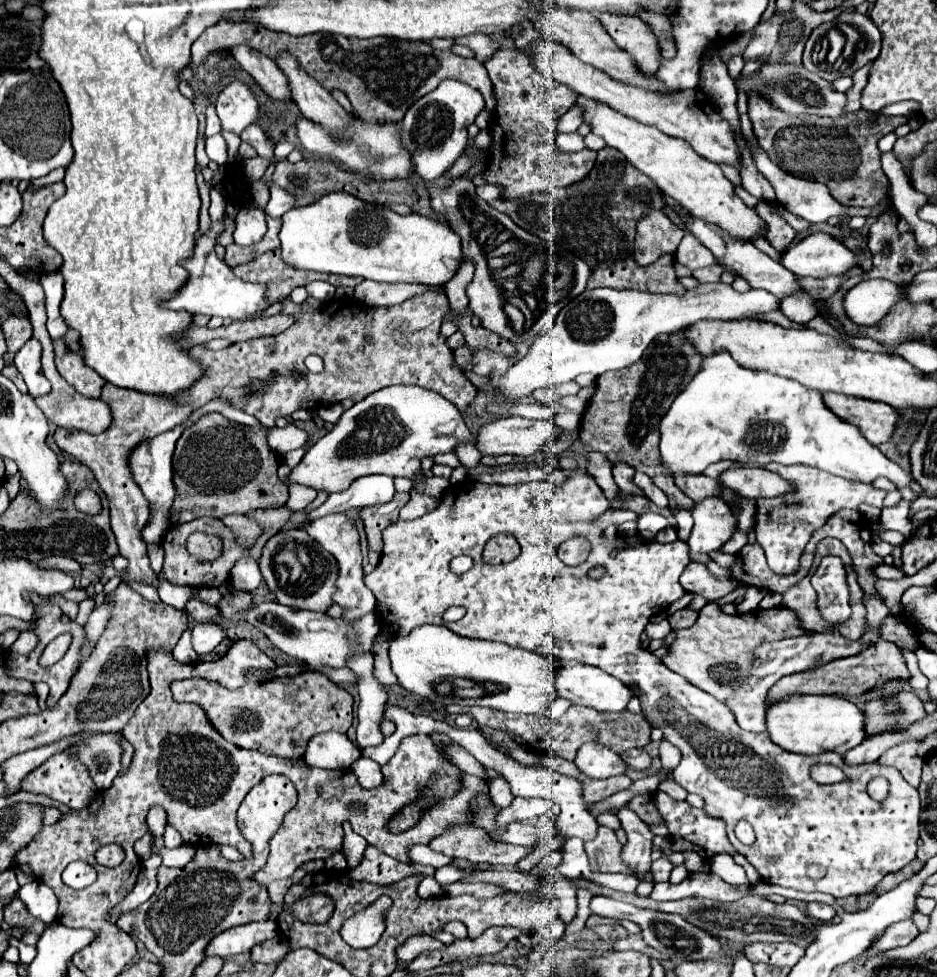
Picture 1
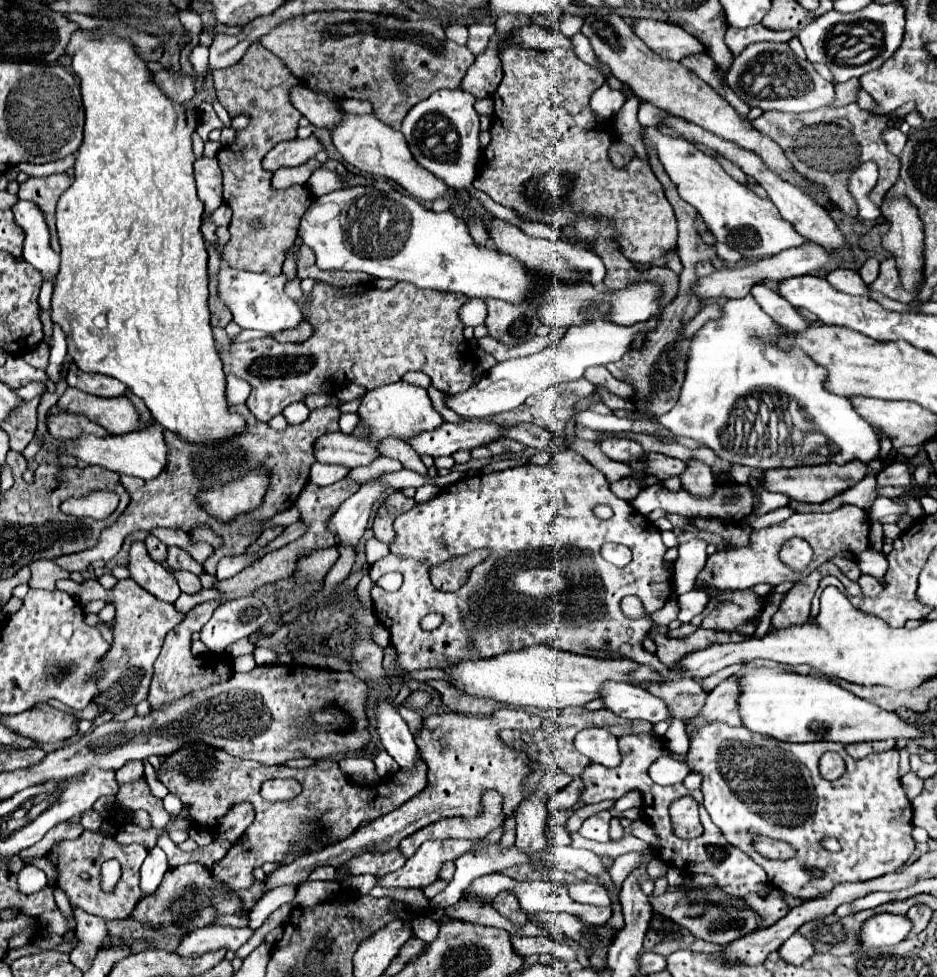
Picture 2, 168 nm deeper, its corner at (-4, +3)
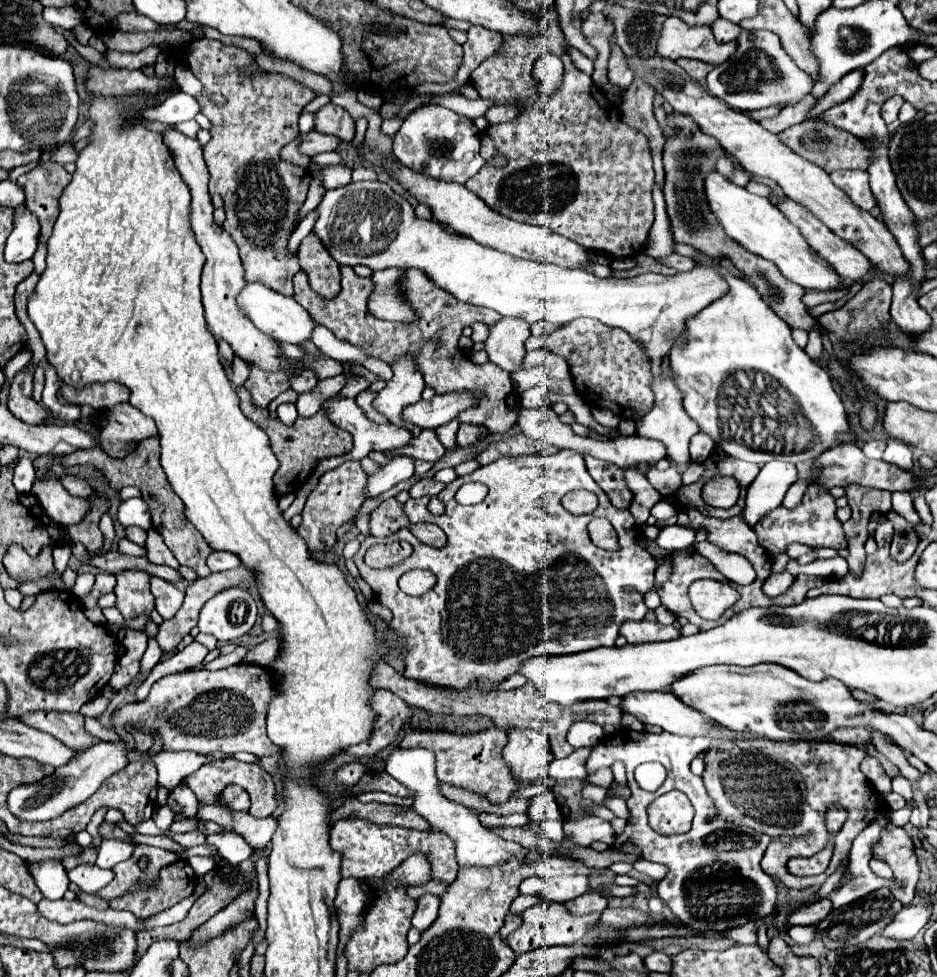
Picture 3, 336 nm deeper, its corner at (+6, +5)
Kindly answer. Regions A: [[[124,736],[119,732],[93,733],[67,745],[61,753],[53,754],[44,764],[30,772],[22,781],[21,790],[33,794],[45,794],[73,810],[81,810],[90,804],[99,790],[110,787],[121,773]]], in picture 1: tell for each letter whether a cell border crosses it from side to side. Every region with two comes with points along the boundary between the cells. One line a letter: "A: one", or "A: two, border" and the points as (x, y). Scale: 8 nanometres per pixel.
A: two, border (64, 750), (87, 769), (98, 791)

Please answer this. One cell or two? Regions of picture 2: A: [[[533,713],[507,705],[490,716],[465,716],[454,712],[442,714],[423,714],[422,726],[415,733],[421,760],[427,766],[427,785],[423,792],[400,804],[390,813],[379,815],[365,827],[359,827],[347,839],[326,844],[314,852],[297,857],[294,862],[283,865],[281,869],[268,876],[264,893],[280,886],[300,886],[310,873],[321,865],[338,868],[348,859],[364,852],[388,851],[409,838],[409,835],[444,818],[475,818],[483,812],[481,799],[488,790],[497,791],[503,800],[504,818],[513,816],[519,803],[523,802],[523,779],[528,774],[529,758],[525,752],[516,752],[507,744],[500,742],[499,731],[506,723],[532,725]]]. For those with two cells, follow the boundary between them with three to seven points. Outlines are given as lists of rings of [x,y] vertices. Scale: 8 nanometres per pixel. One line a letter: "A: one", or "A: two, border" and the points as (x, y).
A: one

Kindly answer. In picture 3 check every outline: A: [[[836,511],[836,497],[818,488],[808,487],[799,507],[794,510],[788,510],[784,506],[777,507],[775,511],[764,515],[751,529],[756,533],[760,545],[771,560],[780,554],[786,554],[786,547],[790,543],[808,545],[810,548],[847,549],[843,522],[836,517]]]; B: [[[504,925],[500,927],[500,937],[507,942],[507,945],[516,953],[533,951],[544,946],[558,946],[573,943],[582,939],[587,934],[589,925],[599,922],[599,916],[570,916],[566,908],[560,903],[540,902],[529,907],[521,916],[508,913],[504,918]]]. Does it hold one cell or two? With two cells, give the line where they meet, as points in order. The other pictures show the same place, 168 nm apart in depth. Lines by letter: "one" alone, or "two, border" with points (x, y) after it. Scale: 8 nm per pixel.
A: one
B: two, border (521, 916), (520, 926), (507, 937), (506, 941)

